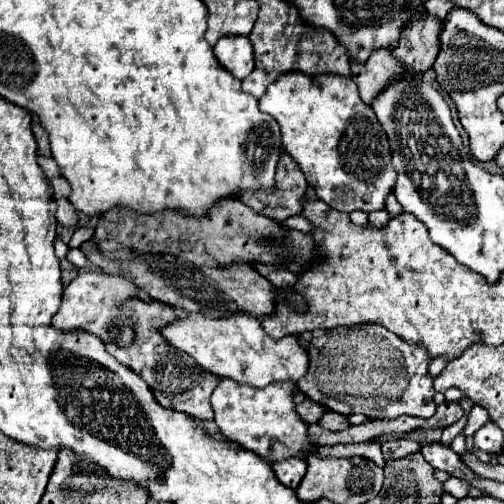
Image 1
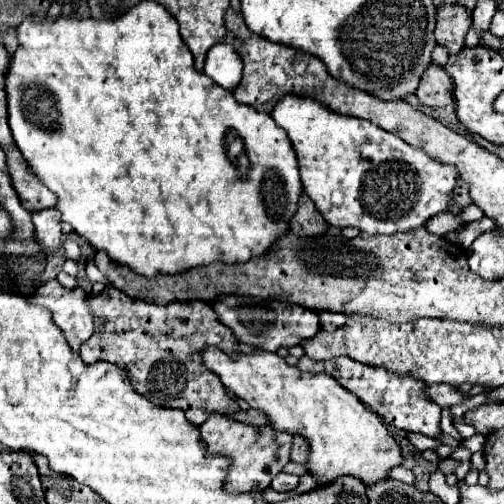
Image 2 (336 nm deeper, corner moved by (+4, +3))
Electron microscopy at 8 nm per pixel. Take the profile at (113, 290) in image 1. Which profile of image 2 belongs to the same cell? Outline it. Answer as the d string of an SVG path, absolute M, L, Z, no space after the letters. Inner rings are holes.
M50 280L34 292L34 300L50 310L52 320L64 332L72 350L78 350L94 332L94 318L88 308L90 302L82 288L66 290L58 280Z

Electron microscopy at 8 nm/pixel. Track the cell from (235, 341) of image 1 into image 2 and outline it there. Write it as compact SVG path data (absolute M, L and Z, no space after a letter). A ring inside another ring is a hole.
M210 346L204 350L204 364L216 372L226 388L230 388L238 398L246 400L250 408L260 410L264 416L268 416L268 426L274 430L282 430L288 434L300 434L306 444L310 444L310 456L308 456L308 474L312 474L318 480L318 486L332 484L336 478L342 476L354 476L366 484L366 488L372 488L376 482L382 482L388 478L390 470L404 462L400 454L400 446L390 436L386 426L382 424L380 416L376 416L372 410L368 410L352 392L342 388L330 374L310 374L300 372L296 366L288 366L284 358L280 358L274 352L256 350L254 354L242 354L240 358L232 360L218 348Z

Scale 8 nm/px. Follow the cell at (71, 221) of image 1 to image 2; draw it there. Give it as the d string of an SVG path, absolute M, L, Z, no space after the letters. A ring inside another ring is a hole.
M56 208L40 210L32 214L32 222L36 226L36 242L44 254L54 254L62 246L62 220Z

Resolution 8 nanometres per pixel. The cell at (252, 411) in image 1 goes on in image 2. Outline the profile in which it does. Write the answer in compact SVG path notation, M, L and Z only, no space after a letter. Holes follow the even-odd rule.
M212 414L200 426L200 434L202 434L202 440L206 442L206 448L212 454L232 458L232 464L224 480L224 488L232 494L266 490L274 480L274 476L278 476L290 460L292 436L268 426L250 426L250 424L234 422L222 414Z

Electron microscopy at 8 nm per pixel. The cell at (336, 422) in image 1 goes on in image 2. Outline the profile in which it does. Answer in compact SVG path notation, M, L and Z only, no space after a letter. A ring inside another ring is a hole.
M294 436L294 444L292 444L292 454L290 460L296 464L306 464L310 454L310 448L306 444L306 440L302 440L302 436Z

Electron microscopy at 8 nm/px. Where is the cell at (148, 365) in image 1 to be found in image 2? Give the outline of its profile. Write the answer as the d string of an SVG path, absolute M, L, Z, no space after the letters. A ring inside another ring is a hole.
M89 295L88 298L109 298L116 303L100 310L94 318L94 334L80 346L84 364L98 360L122 368L132 388L146 396L152 404L184 410L188 422L200 426L212 412L234 414L240 410L236 400L226 394L220 378L204 366L202 350L208 344L238 344L234 332L226 328L210 304L204 302L172 302L166 306L148 304L142 300L114 298L114 295Z

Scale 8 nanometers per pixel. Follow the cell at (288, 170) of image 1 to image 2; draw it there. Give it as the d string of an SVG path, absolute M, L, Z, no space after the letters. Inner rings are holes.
M302 194L298 212L290 226L296 236L322 236L328 230L326 220L322 218L322 214L316 210L314 202L306 194Z

